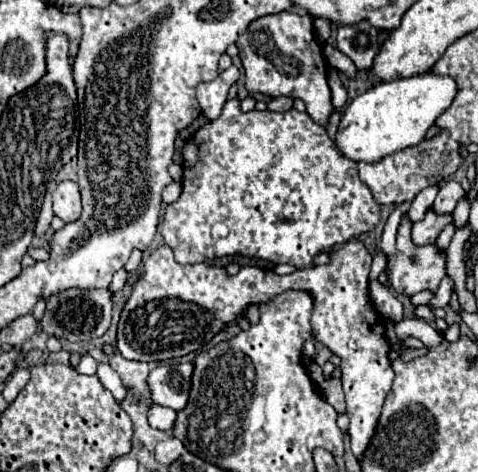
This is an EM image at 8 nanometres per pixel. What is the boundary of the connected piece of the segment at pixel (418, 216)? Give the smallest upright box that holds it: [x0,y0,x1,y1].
[407,185,439,221]

